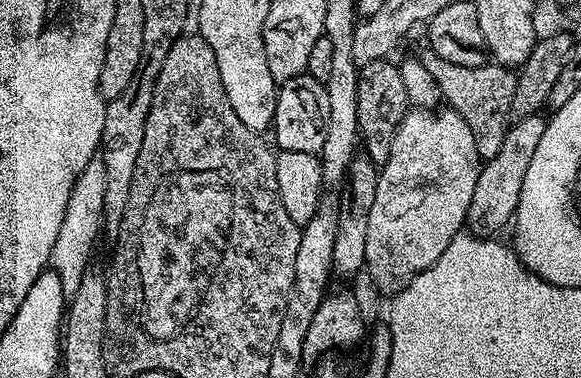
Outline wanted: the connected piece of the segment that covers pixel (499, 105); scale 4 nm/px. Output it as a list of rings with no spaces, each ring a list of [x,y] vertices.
[[[428,48],[422,50],[419,55],[421,65],[431,72],[431,76],[435,76],[435,84],[440,88],[448,109],[459,112],[459,116],[467,120],[467,128],[471,128],[471,136],[475,136],[475,148],[479,148],[479,156],[482,160],[495,156],[511,125],[511,100],[515,96],[516,73],[510,67],[496,64],[467,68],[463,64],[451,64],[451,60],[443,60]]]

